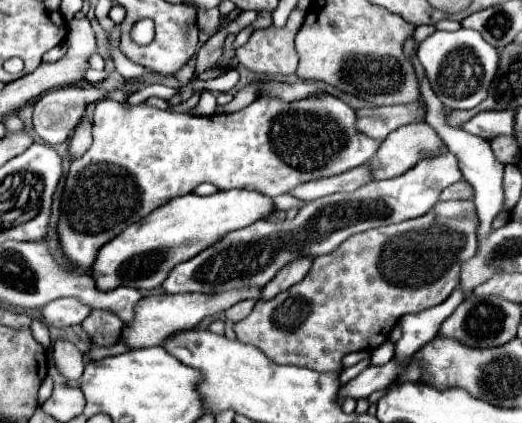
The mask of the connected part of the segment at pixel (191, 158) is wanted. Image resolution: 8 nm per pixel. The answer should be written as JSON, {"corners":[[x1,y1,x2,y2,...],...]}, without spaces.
{"corners":[[330,94,312,96,290,104,278,98,258,98,240,112,212,116,164,112,146,102,126,106,122,102,102,100,96,104,92,118,94,142,82,158,72,162,66,178,62,214,58,222,62,250,72,262,88,270,102,244,112,240,128,224,146,218,154,208,166,204,168,200,194,192,194,188,202,182,210,182,218,190,248,188,264,192,264,196,278,196,302,182,336,176,362,166,378,150,380,140,360,134,354,122,354,110]]}

